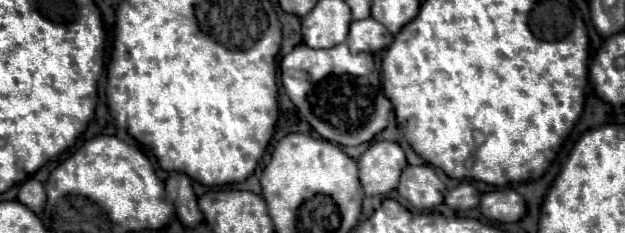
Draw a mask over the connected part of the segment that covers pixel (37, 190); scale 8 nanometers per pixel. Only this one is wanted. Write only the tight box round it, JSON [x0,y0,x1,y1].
[18,178,46,214]

